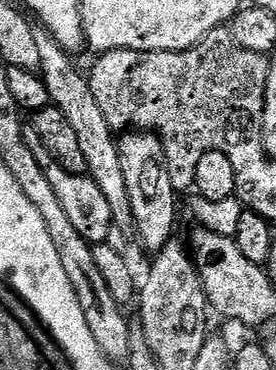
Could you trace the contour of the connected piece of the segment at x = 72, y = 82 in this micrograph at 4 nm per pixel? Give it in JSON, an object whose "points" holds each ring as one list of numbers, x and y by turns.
{"points":[[44,28,34,29,35,45,39,48,39,71,43,84,47,84,49,101,71,124,75,131,75,137,79,139,79,145,83,156,87,159,87,174,95,180,95,184,107,196,107,204,111,204,113,224,118,231,134,229,131,202,127,196,126,184,123,180,123,164,119,160,119,148,115,141,115,132,103,120,103,112,95,104,95,98,91,96,89,79,84,73,77,71,77,66,72,62,70,51,65,50]]}

